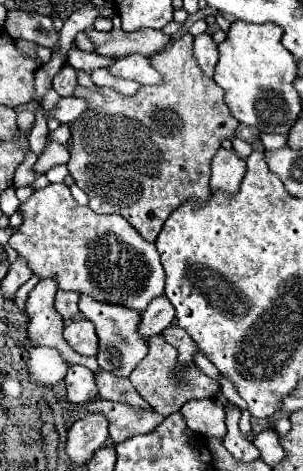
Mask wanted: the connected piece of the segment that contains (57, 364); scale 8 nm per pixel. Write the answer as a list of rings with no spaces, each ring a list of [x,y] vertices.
[[[31,348],[29,350],[29,374],[41,386],[55,386],[65,378],[69,364],[61,360],[61,352],[57,348]]]

